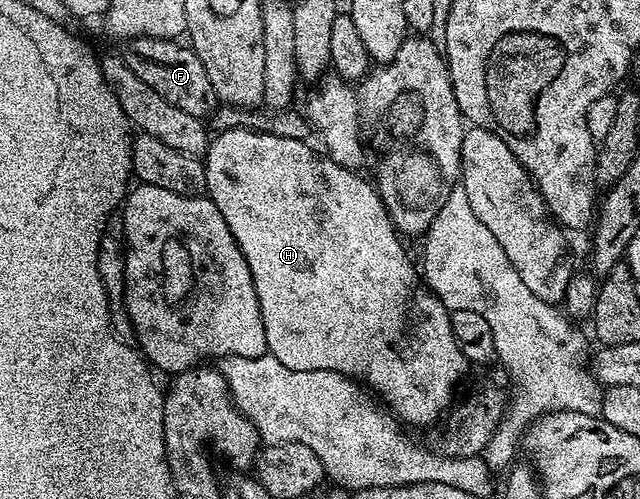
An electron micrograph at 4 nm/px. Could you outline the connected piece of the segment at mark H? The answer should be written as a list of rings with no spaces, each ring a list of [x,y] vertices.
[[[237,128],[217,133],[209,141],[204,157],[205,195],[210,197],[216,210],[224,214],[224,222],[228,222],[228,230],[232,230],[232,238],[236,238],[244,254],[244,262],[248,264],[248,270],[252,274],[252,286],[256,286],[256,298],[260,302],[260,318],[264,322],[267,353],[274,356],[276,362],[284,362],[288,370],[332,370],[344,376],[357,378],[371,393],[378,392],[377,399],[403,425],[434,424],[438,420],[438,415],[440,420],[443,413],[451,407],[450,399],[454,396],[454,387],[465,378],[466,368],[468,369],[468,362],[452,334],[451,311],[444,306],[444,302],[440,302],[438,296],[420,283],[419,269],[415,261],[414,264],[410,261],[410,256],[402,245],[403,237],[390,221],[390,215],[377,187],[371,181],[369,184],[364,177],[358,176],[362,174],[357,171],[346,168],[343,164],[337,164],[329,155],[317,156],[309,148],[310,146],[305,140],[284,138],[267,132],[253,132],[250,128]]]

